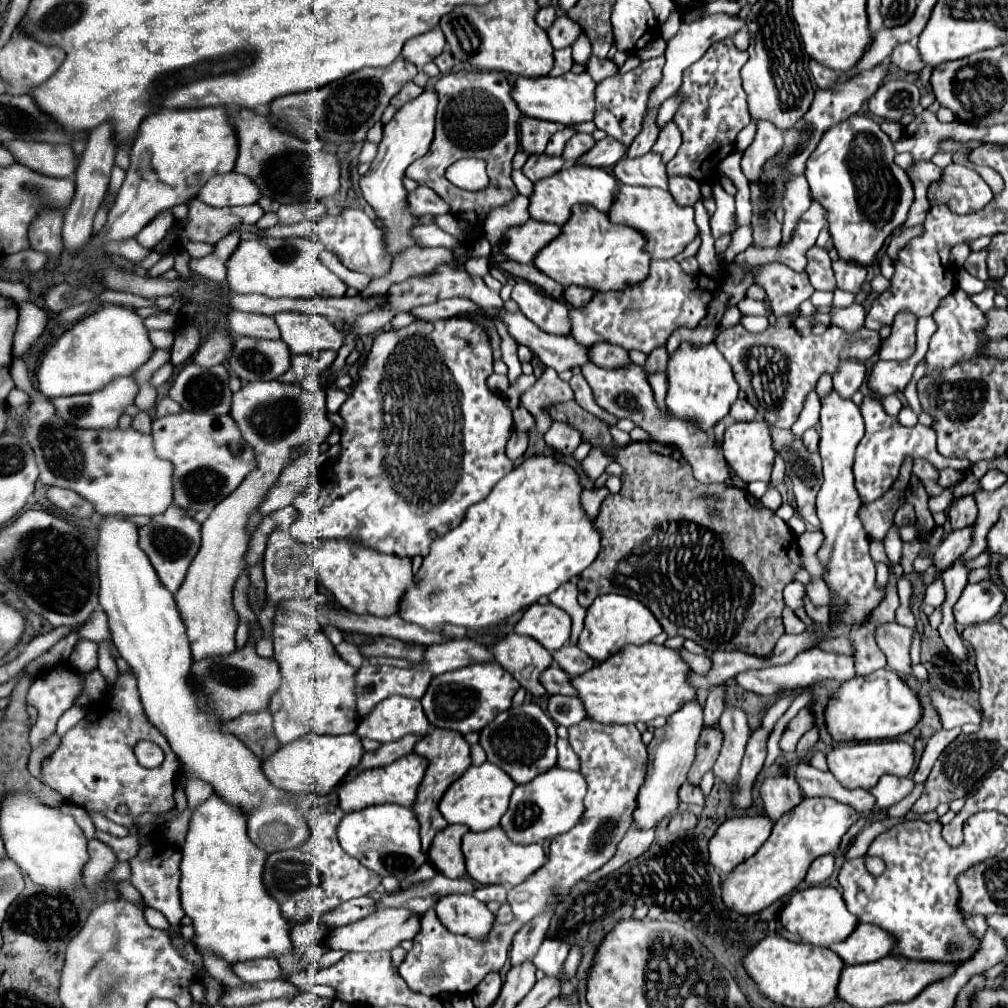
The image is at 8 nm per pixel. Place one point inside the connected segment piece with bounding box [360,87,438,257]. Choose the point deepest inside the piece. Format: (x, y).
(409, 135)

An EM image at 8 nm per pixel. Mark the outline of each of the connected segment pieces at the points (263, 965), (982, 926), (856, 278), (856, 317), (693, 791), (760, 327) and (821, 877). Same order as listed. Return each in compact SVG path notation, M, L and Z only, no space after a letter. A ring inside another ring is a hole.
M254 959L252 963L238 963L230 969L246 983L272 981L280 977L280 965L276 959Z
M980 915L970 917L970 919L966 919L966 927L968 927L968 931L972 931L972 935L976 935L976 939L982 939L986 933L986 927L988 927L986 917L980 917Z
M836 261L834 263L834 279L836 279L836 287L838 289L858 295L862 291L862 283L866 279L866 271L864 271L864 267L858 267L854 263Z
M852 303L850 307L832 307L832 325L840 327L844 333L856 333L864 325L864 307L860 303Z
M684 783L678 791L678 797L686 805L702 805L704 807L704 797L700 793L700 787L690 787L688 783Z
M742 317L740 325L744 329L748 329L750 333L760 333L760 331L764 331L768 327L768 319L766 317Z
M822 855L820 859L816 859L808 873L806 873L806 883L810 885L820 885L822 881L826 881L834 871L834 857L832 855Z

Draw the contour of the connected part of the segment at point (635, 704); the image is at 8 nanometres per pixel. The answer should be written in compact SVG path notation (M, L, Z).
M654 643L628 645L584 675L572 677L572 687L584 705L586 717L602 725L624 725L650 721L658 715L670 717L672 711L678 711L686 701L694 699L696 689L686 683L688 671L690 667L674 649Z

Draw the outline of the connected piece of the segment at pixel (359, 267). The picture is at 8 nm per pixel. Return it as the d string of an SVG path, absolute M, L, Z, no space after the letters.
M344 209L338 217L322 217L316 223L316 235L318 241L352 271L360 271L370 277L382 277L390 271L392 259L386 253L386 231L376 227L364 211Z

